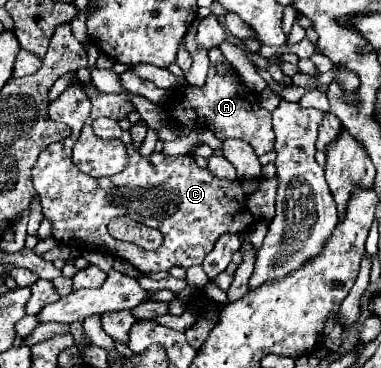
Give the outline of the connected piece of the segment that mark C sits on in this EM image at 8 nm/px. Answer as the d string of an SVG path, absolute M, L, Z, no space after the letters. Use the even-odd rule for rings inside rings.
M70 86L50 104L50 118L68 122L72 136L50 144L38 158L32 170L32 182L40 196L42 214L52 220L52 236L64 244L78 240L86 246L106 250L134 264L142 272L168 272L172 266L190 268L202 264L204 256L214 248L222 234L242 234L256 222L272 222L278 178L252 178L252 180L222 180L200 168L192 156L164 156L154 152L152 158L140 156L134 150L130 134L124 136L128 164L126 168L108 178L90 178L72 164L72 146L90 116L90 100L78 86ZM114 216L130 216L140 224L152 226L162 232L164 244L158 250L146 252L134 244L114 240L106 226Z

